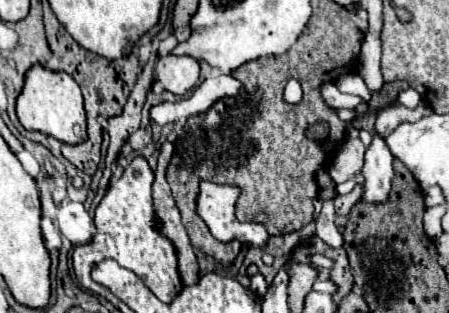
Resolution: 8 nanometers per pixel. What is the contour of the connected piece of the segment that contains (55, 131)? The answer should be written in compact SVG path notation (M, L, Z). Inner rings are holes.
M32 65L24 75L24 87L16 97L16 115L26 129L46 133L64 143L76 145L86 139L86 113L78 83L64 71L50 71L44 65Z

